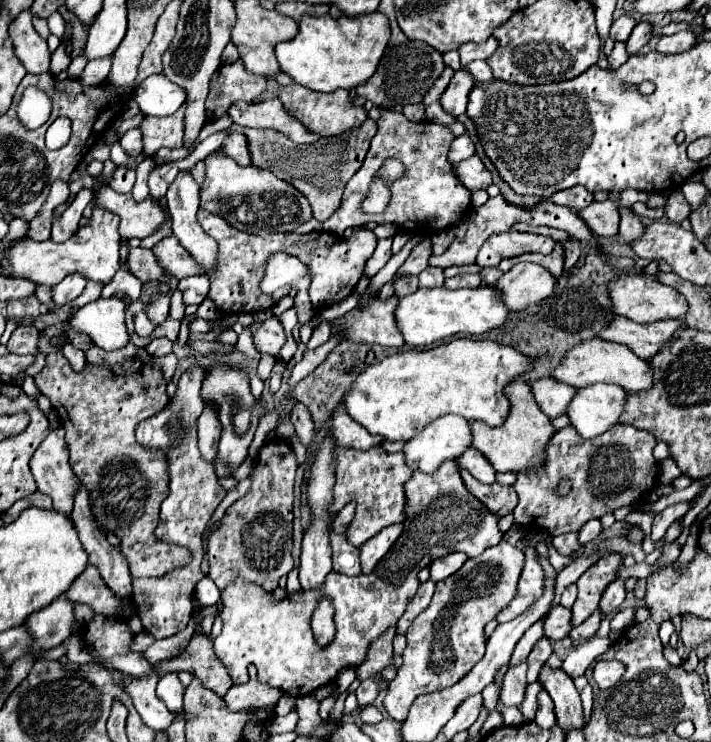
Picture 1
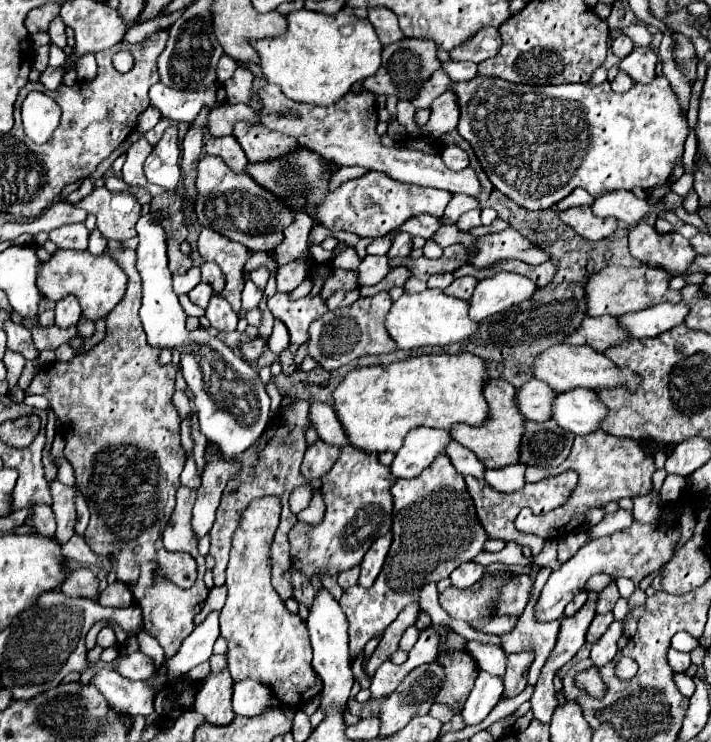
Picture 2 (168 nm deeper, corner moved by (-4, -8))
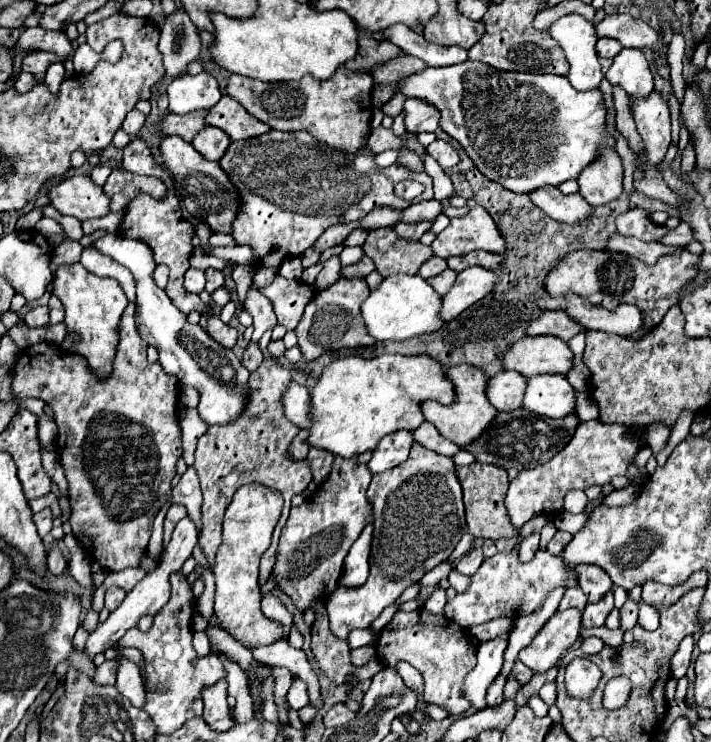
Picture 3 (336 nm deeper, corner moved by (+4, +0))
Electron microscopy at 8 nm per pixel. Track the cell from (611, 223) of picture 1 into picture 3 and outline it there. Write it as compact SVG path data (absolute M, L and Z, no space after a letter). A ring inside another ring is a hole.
M541 187L529 193L533 205L537 205L545 215L561 223L581 223L589 215L591 205L579 195L563 195L557 187Z

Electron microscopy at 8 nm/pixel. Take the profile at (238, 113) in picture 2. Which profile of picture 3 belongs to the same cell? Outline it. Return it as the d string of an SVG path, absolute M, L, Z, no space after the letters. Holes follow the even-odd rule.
M193 111L187 115L167 113L159 123L159 131L163 135L179 135L181 139L191 141L193 135L197 135L197 131L201 131L201 127L205 127L205 123L203 123L205 115L207 115L207 111Z

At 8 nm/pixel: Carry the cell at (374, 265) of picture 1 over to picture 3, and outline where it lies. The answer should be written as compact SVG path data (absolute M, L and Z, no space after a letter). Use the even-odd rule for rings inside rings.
M419 221L419 223L397 223L395 231L397 235L405 239L421 239L423 233L431 229L431 221Z

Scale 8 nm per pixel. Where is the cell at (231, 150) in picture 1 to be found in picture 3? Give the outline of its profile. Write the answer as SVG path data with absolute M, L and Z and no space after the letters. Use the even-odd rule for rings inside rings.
M205 127L205 129L201 129L201 131L193 137L191 145L193 145L205 159L209 159L209 161L219 161L221 155L225 153L225 147L227 147L229 141L231 141L231 139L225 135L225 131L217 129L217 127Z

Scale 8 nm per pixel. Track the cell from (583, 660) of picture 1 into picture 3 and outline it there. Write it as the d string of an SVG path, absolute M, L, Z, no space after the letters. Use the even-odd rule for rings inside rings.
M587 637L587 639L581 641L581 651L587 653L587 655L589 653L599 653L603 647L605 647L605 643L601 639L597 639L597 637Z

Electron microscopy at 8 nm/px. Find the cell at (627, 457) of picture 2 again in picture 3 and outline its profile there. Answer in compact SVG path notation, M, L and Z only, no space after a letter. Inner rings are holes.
M597 419L579 423L569 445L559 451L551 461L535 469L521 471L517 479L511 481L505 499L513 527L523 527L531 517L547 515L555 517L563 511L563 497L573 489L587 489L591 485L605 485L615 475L625 475L627 467L633 463L639 451L639 441L635 441L625 425L601 423Z

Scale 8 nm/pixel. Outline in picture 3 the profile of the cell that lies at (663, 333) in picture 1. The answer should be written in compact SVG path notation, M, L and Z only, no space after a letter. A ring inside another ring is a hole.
M545 311L537 319L529 321L525 335L555 335L563 341L569 341L579 331L583 331L583 327L579 323L571 323L565 311Z

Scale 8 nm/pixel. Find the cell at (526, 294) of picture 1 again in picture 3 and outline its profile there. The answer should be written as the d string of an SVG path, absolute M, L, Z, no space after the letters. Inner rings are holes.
M469 267L461 271L455 279L455 285L445 293L441 299L441 311L439 317L443 321L455 319L459 313L463 313L467 307L483 299L489 291L493 291L495 273L483 267Z

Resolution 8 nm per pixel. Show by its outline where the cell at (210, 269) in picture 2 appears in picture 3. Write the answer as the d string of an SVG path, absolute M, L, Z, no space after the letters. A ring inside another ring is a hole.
M207 269L205 271L207 275L207 281L209 281L209 287L205 287L207 293L213 293L215 289L219 289L223 285L223 273L221 271L215 271L215 269Z

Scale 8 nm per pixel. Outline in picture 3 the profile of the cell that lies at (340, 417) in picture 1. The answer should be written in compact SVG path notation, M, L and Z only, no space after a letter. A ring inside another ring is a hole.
M291 381L287 391L283 393L283 409L285 409L285 417L295 423L297 427L301 429L307 429L309 423L311 423L311 417L309 417L309 391Z

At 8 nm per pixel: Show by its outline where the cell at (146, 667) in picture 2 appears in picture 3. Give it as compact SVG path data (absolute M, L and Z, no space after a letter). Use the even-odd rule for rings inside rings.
M117 659L105 661L103 665L95 667L95 673L93 673L91 681L95 685L113 685L115 683L115 673L117 673Z

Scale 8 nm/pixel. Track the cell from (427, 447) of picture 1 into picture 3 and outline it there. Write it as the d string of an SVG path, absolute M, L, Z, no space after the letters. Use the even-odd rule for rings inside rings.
M395 431L395 433L385 435L381 439L381 443L377 445L377 449L373 451L371 461L367 463L369 471L373 475L377 475L377 473L397 467L399 463L403 463L407 459L411 445L413 445L411 431Z

